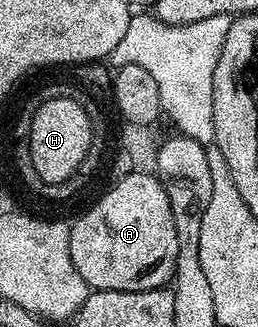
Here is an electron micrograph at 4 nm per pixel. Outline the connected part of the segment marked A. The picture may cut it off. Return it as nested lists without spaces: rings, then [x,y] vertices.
[[[131,172],[112,191],[112,195],[106,198],[105,204],[94,204],[78,215],[70,230],[69,245],[71,262],[75,262],[75,270],[79,270],[83,282],[87,282],[90,289],[103,292],[142,292],[166,287],[172,281],[177,265],[177,239],[175,222],[171,222],[171,206],[167,202],[161,181],[153,174]]]

